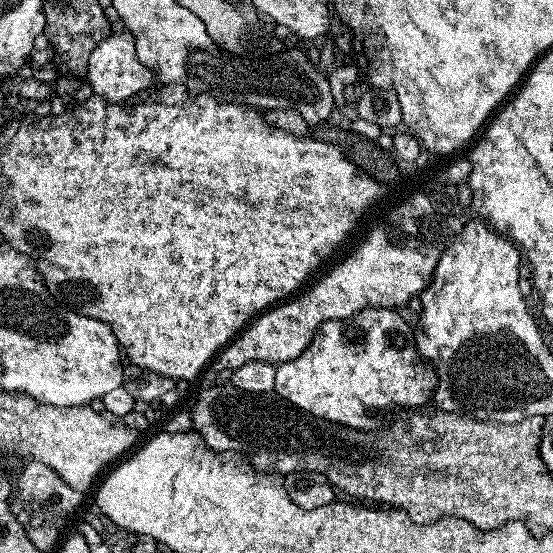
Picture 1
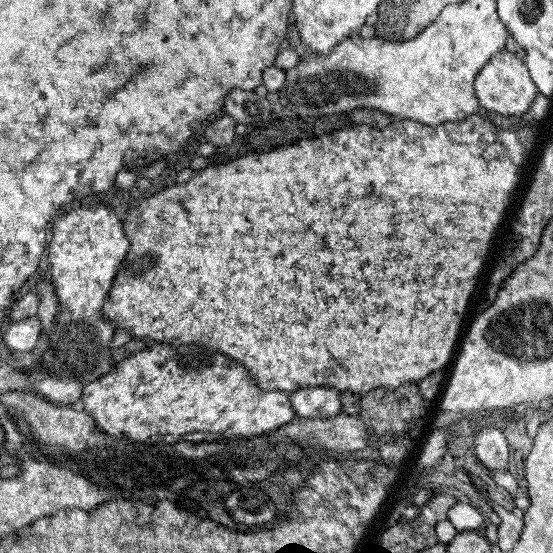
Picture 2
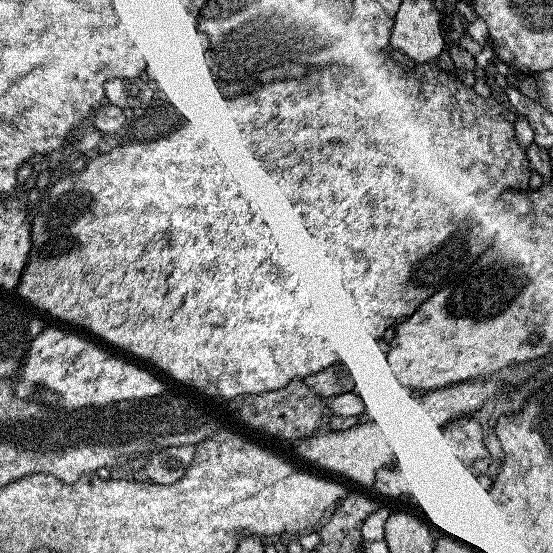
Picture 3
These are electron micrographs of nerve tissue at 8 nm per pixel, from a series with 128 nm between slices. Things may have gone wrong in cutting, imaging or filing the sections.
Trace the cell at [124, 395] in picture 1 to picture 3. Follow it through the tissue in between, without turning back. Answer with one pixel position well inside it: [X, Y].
[346, 404]

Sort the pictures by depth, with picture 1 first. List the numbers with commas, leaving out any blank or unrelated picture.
1, 3, 2

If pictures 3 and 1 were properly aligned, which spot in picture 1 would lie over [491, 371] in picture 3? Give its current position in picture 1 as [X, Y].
[39, 406]

